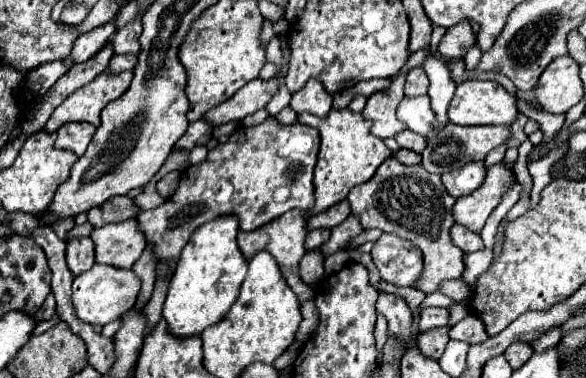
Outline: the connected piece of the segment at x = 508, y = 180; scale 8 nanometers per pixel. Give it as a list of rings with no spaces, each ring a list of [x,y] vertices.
[[[498,162],[488,168],[484,184],[470,196],[456,200],[452,214],[454,220],[472,232],[480,232],[490,216],[490,212],[502,202],[502,196],[516,184],[514,168]]]

